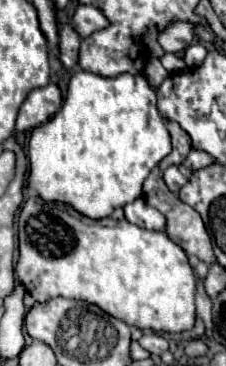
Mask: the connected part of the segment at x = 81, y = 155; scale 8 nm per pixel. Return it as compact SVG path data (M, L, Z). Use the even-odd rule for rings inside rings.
M77 70L73 76L71 76L71 82L69 82L69 90L67 90L67 100L65 104L61 106L61 110L49 120L45 122L43 126L37 126L33 132L31 132L31 138L29 138L29 164L31 164L31 170L29 170L29 186L37 190L37 194L47 200L47 202L63 202L63 204L69 204L73 206L77 212L81 212L83 216L87 218L107 218L111 216L111 212L119 206L125 206L127 202L133 202L135 198L141 196L143 192L143 182L145 178L149 176L149 172L171 152L171 136L167 132L167 126L157 110L157 96L155 96L155 90L149 86L147 78L143 74L119 74L115 78L105 78L105 76L99 76L99 74L93 74L93 72L87 72L87 70Z

